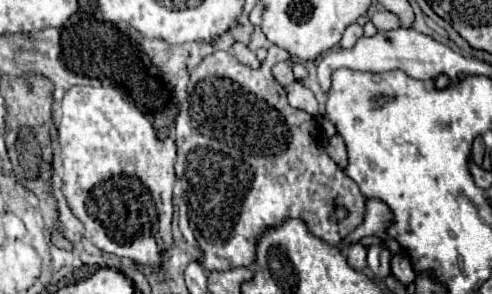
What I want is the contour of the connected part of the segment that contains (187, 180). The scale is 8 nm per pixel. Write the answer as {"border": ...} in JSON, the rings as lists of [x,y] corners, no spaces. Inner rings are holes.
{"border":[[[273,45],[263,61],[263,67],[251,69],[241,65],[231,53],[217,51],[205,57],[201,65],[191,71],[191,81],[187,87],[187,115],[179,113],[175,121],[175,171],[189,203],[191,229],[203,251],[201,263],[209,271],[251,267],[255,263],[257,241],[261,235],[267,229],[283,225],[287,219],[303,219],[309,231],[329,245],[335,245],[347,237],[363,221],[365,199],[359,193],[359,187],[325,153],[321,129],[317,127],[315,119],[305,111],[293,109],[287,103],[285,89],[271,75],[271,67],[287,59],[289,53]],[[335,197],[343,197],[343,205],[349,211],[349,215],[339,223],[331,221]]]}

